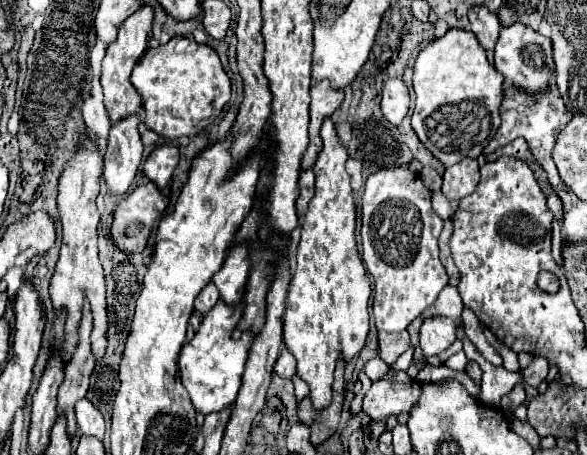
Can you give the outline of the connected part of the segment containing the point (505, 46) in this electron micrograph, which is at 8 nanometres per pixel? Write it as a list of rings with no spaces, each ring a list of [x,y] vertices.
[[[522,22],[502,26],[496,46],[494,46],[494,68],[520,90],[530,90],[530,92],[544,90],[546,82],[554,78],[554,72],[550,70],[552,68],[552,42],[550,38],[542,36],[530,26],[524,26]]]

